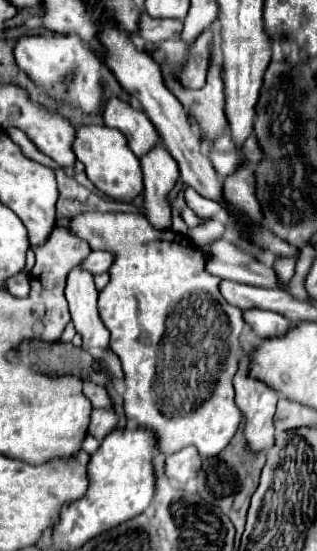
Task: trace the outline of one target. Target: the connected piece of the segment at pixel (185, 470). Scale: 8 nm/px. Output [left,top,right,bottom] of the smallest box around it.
[165,447,201,483]

